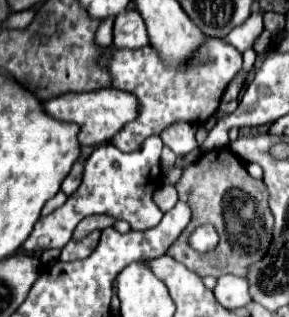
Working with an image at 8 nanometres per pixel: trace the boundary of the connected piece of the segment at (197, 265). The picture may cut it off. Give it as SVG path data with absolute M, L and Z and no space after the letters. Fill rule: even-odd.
M229 148L211 150L183 170L183 176L175 188L179 192L179 200L193 208L193 218L167 254L183 262L199 276L247 276L249 266L267 254L273 238L273 214L267 206L267 190L261 190L261 182L247 174L245 162L239 160ZM201 224L211 224L219 232L217 248L207 254L199 254L189 246L191 232Z

